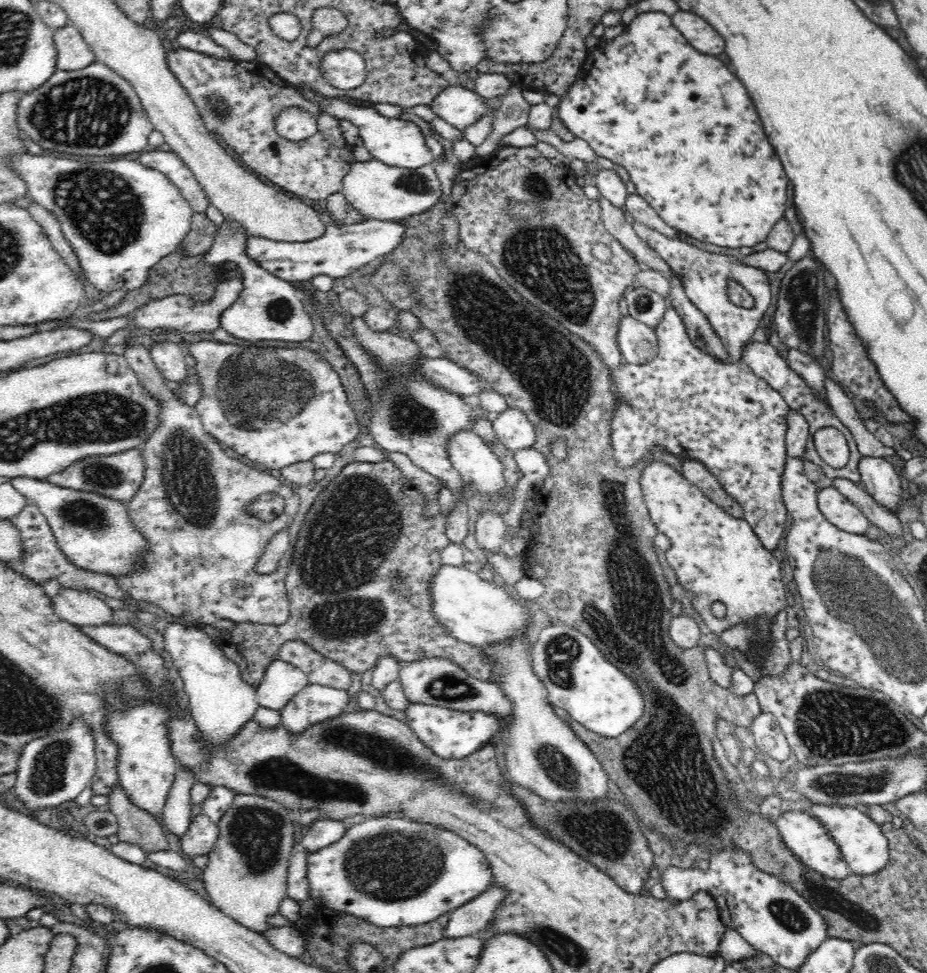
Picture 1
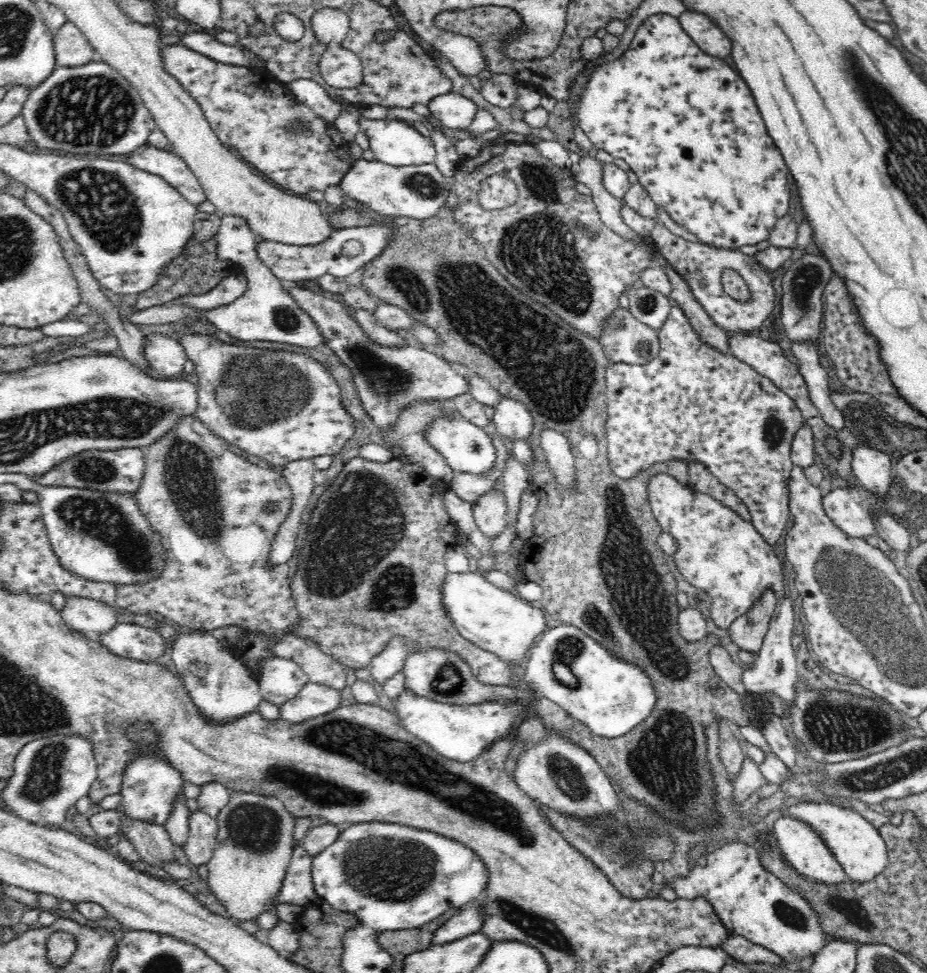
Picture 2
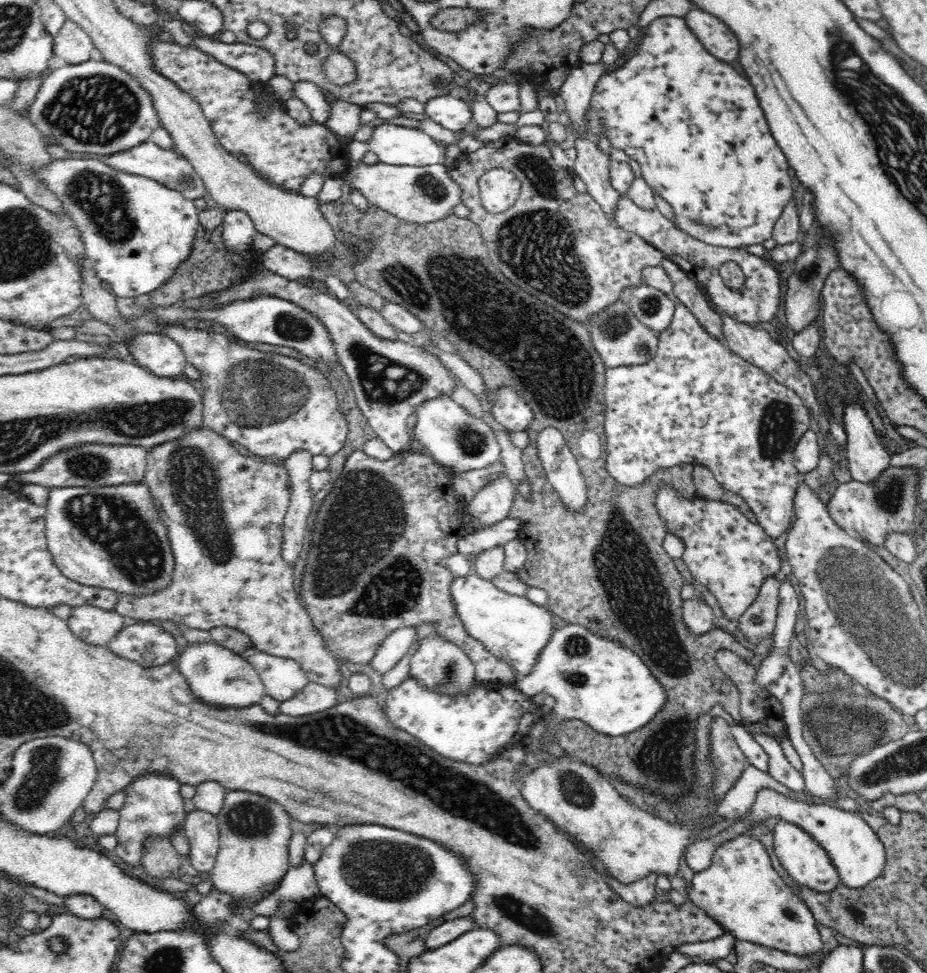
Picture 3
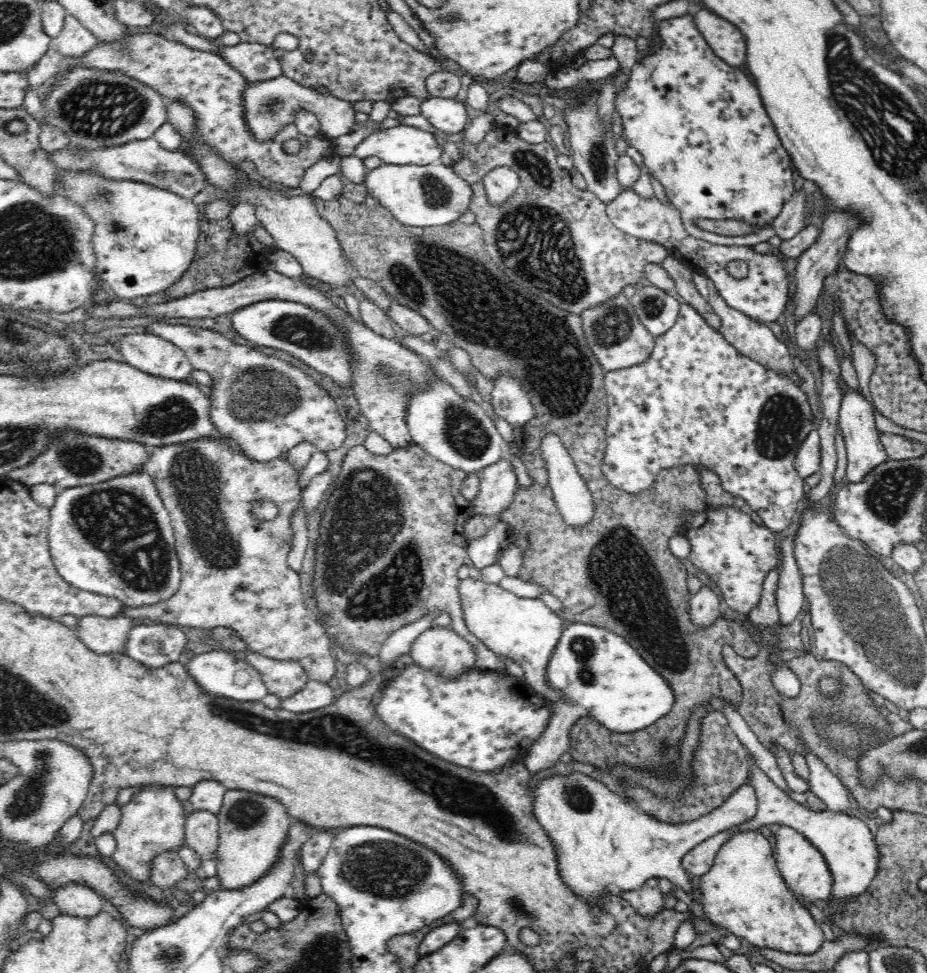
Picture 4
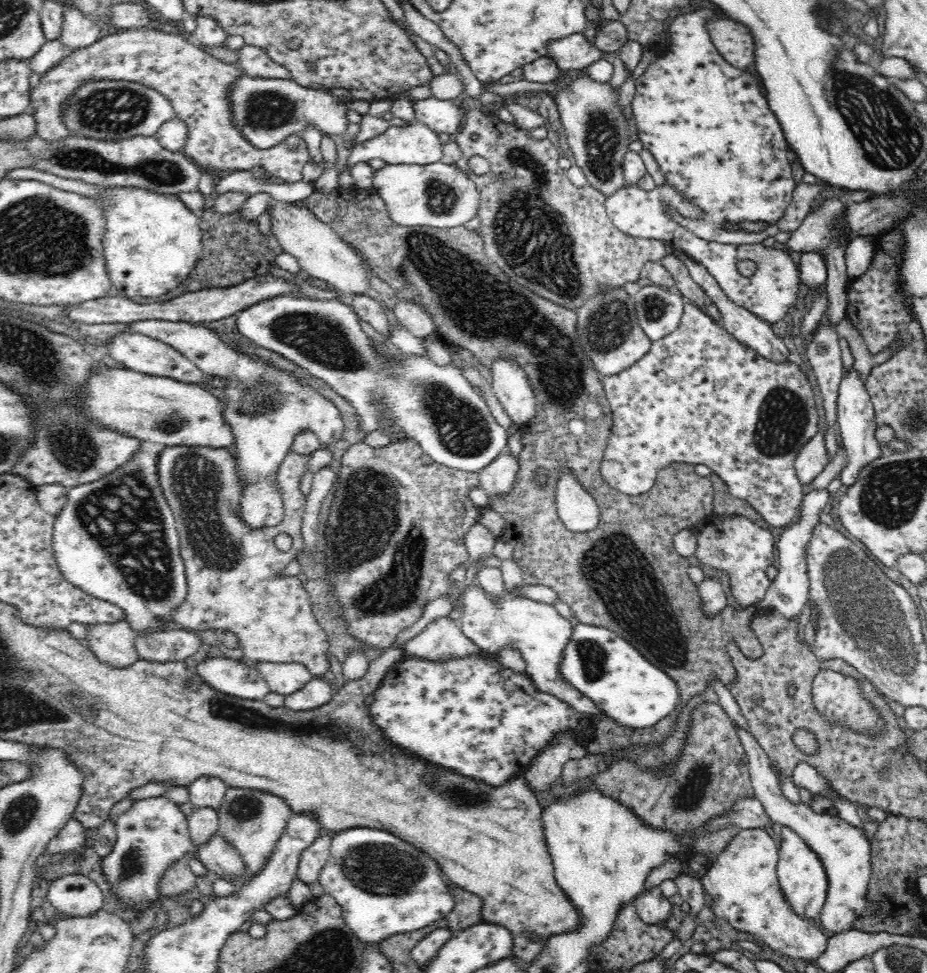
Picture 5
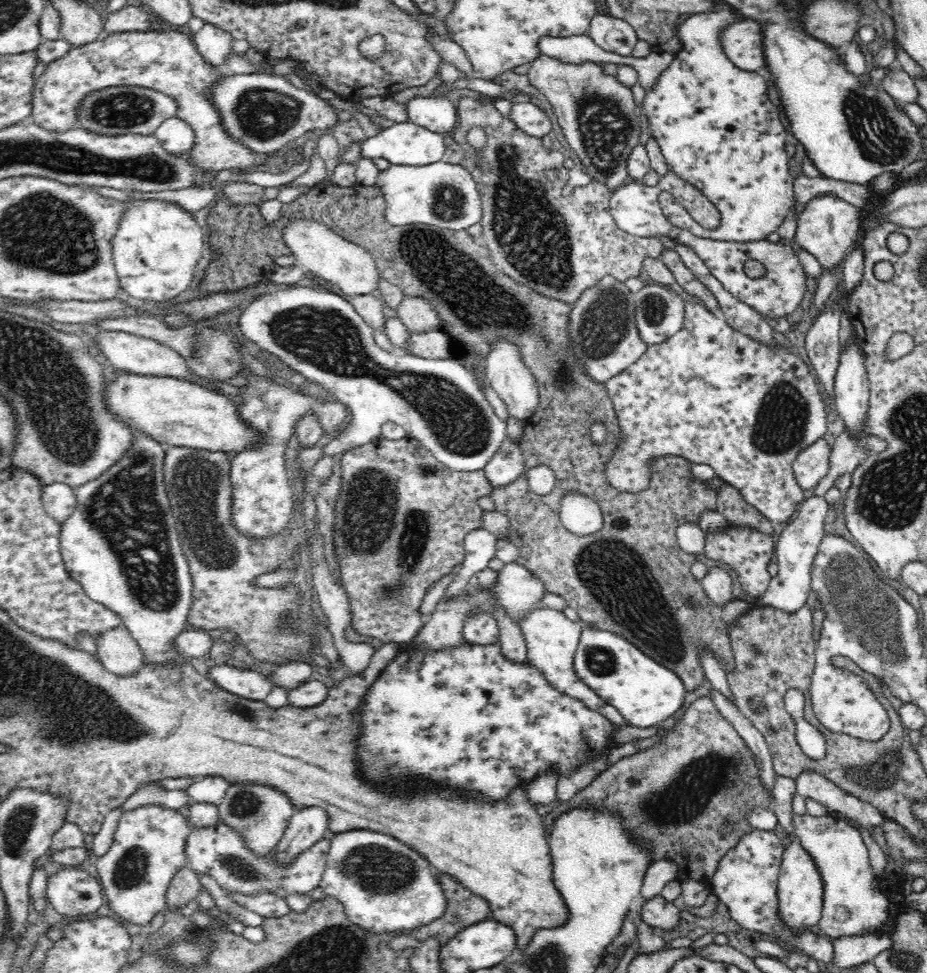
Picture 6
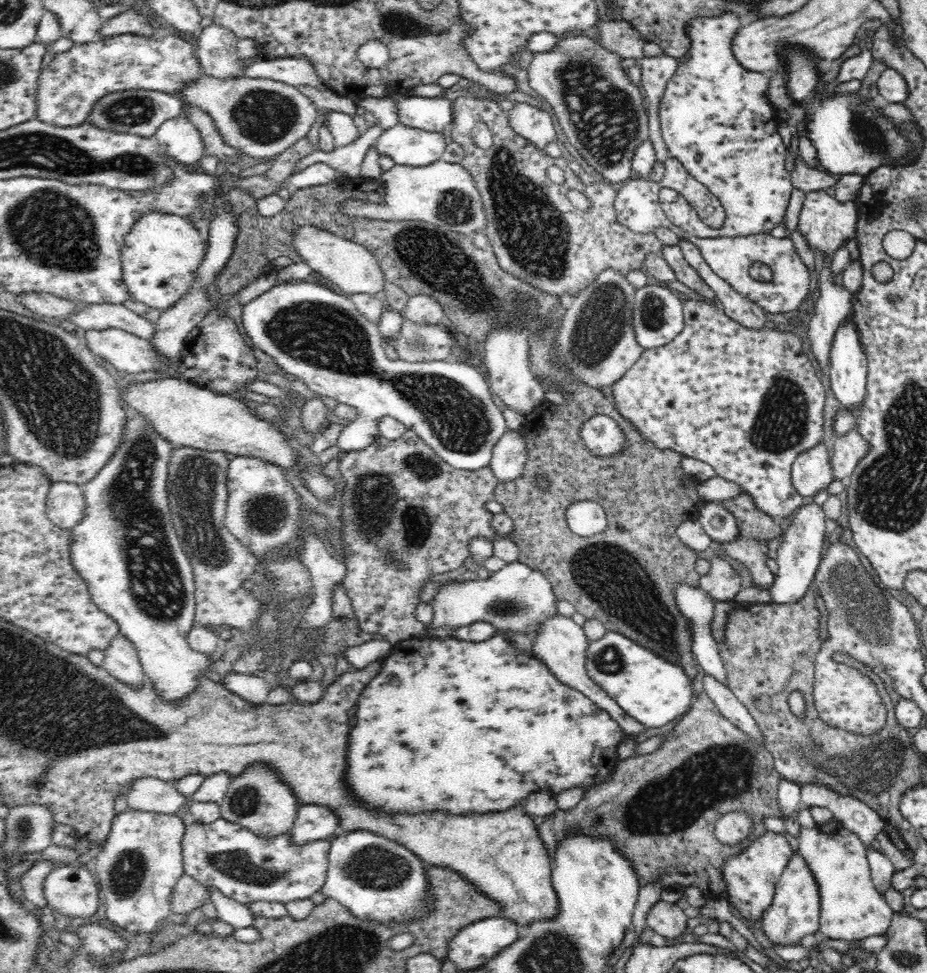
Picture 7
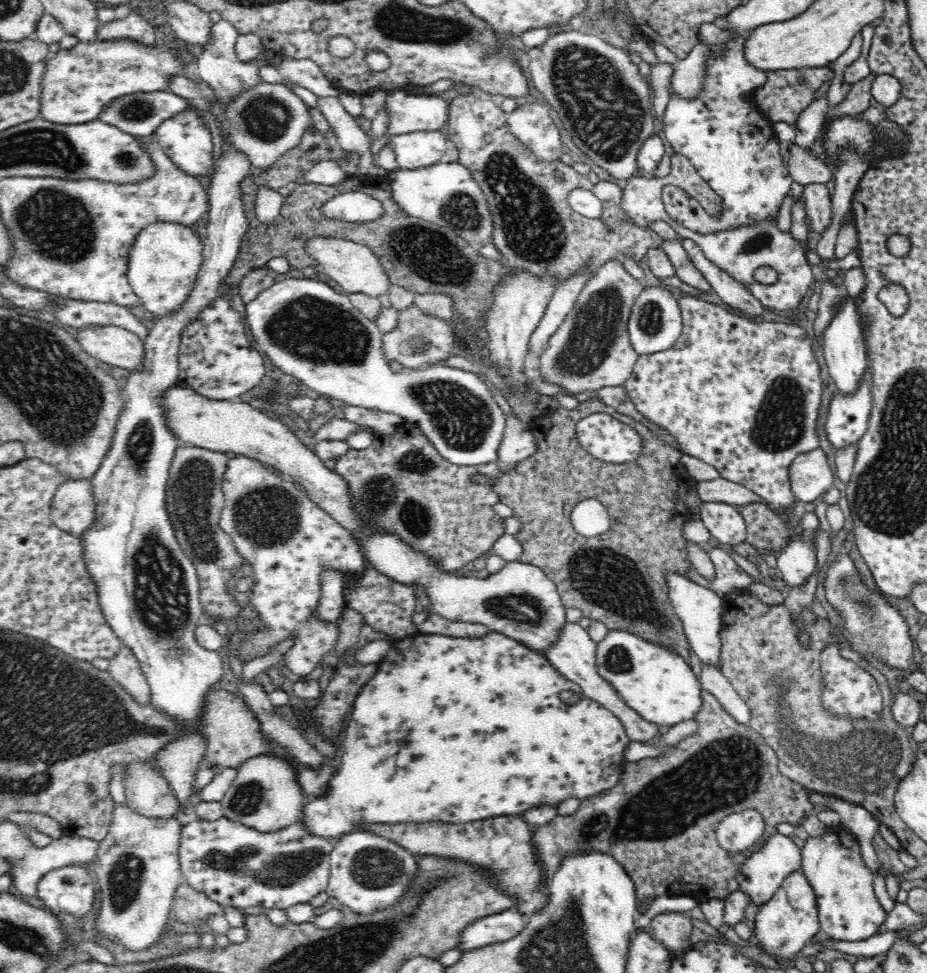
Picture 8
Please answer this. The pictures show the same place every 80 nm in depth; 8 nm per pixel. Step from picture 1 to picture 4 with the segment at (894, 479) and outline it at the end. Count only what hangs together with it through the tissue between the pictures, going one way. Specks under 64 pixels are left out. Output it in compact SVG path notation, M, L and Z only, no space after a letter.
M851 390L841 398L838 422L839 431L844 437L848 455L848 468L844 475L849 482L863 481L869 472L889 460L889 456L880 440L877 419L876 409L867 394L859 394Z

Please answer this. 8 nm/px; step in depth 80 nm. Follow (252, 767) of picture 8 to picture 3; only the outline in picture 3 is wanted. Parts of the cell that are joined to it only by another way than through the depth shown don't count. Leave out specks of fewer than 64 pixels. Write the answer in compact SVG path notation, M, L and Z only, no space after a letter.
M227 791L222 810L217 814L219 823L219 848L211 870L208 872L213 890L220 891L236 901L236 910L240 907L252 908L260 902L268 892L274 892L281 878L290 868L288 844L291 835L291 816L286 809L268 797L246 791Z

